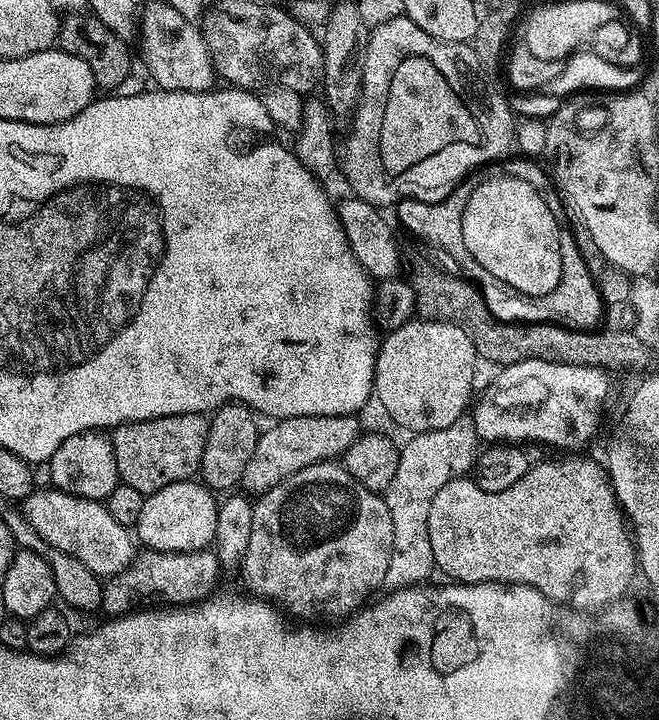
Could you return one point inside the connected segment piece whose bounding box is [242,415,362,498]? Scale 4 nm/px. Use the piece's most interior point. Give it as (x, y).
(293, 443)

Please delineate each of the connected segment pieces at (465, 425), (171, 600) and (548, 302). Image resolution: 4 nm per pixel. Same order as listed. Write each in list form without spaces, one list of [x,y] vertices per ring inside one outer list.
[[[461,418],[455,420],[450,426],[446,426],[442,430],[430,430],[429,432],[418,432],[411,437],[412,441],[408,445],[403,445],[400,448],[400,457],[398,458],[398,471],[394,473],[393,480],[390,481],[390,486],[382,493],[384,501],[386,502],[386,510],[390,510],[390,522],[394,522],[394,546],[390,554],[390,566],[386,569],[386,578],[384,579],[384,588],[388,590],[395,590],[398,588],[410,588],[413,586],[423,585],[432,576],[432,572],[437,571],[436,563],[434,562],[434,549],[430,547],[430,506],[434,502],[434,498],[438,494],[438,490],[442,490],[442,486],[446,486],[446,482],[451,480],[459,480],[465,474],[473,471],[474,465],[478,457],[478,437],[476,435],[476,426],[472,423],[471,419]]]
[[[144,550],[133,559],[131,565],[123,568],[118,574],[107,577],[103,581],[103,588],[101,590],[101,604],[100,608],[103,611],[108,611],[109,617],[115,618],[123,616],[135,609],[143,600],[152,600],[148,602],[163,602],[168,606],[183,606],[185,604],[192,604],[199,602],[211,595],[216,584],[216,579],[220,576],[222,565],[220,557],[216,555],[215,551],[205,550],[203,552],[154,552],[151,550]]]
[[[459,183],[444,200],[438,202],[402,200],[395,205],[394,212],[400,219],[401,226],[410,235],[425,240],[430,247],[437,248],[440,252],[445,252],[461,268],[457,269],[480,289],[482,298],[490,314],[494,314],[494,318],[507,324],[556,324],[560,328],[572,328],[575,332],[591,332],[599,329],[600,319],[606,311],[605,302],[600,296],[600,285],[594,272],[592,276],[579,246],[576,245],[575,238],[568,233],[568,230],[561,231],[560,234],[562,272],[558,284],[554,286],[554,290],[550,290],[550,294],[527,296],[506,286],[506,282],[494,278],[494,274],[490,274],[490,270],[486,270],[486,266],[482,266],[482,262],[478,262],[470,254],[470,250],[466,250],[460,233],[460,214],[466,210],[466,202],[470,202],[470,194],[468,188]]]

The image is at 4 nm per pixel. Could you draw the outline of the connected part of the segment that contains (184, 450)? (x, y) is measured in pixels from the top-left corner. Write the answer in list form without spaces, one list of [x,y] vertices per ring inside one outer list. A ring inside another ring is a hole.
[[[191,412],[149,420],[129,420],[111,429],[110,439],[120,483],[147,494],[174,482],[193,479],[200,471],[202,450],[206,450],[208,422],[207,415]]]

